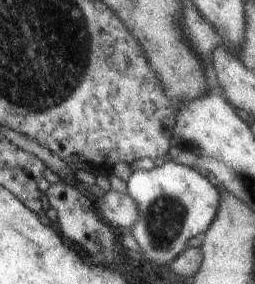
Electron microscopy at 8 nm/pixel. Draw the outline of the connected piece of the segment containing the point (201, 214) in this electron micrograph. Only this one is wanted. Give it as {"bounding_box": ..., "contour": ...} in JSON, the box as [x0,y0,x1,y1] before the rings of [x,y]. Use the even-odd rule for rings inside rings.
{"bounding_box":[126,159,220,267],"contour":[[[169,159],[157,162],[151,171],[134,169],[126,181],[126,192],[135,201],[138,219],[128,233],[140,246],[141,262],[161,267],[187,248],[189,238],[202,237],[215,218],[220,192],[205,174],[174,163]]]}

